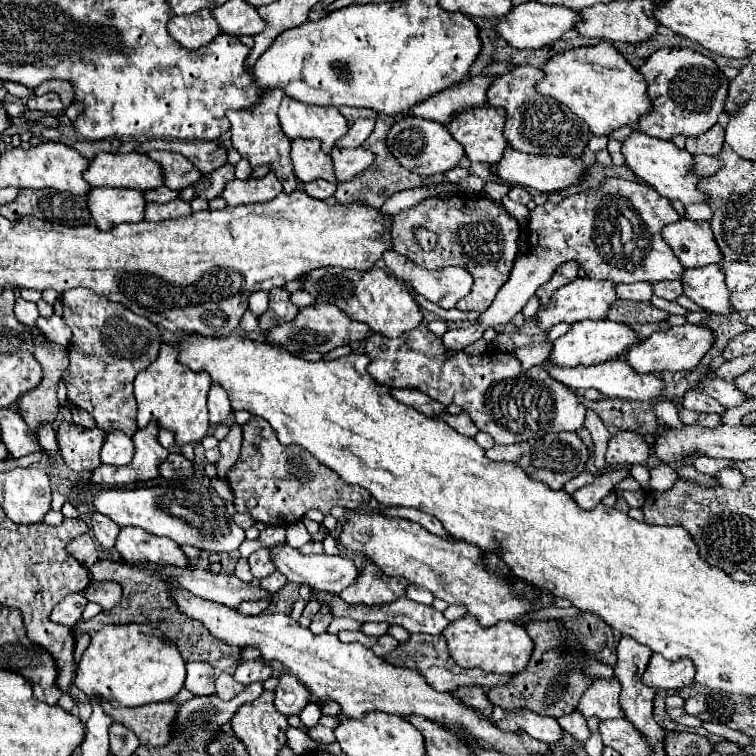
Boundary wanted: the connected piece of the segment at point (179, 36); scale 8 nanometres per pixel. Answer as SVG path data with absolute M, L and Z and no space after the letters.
M202 9L192 15L174 15L168 21L168 33L186 49L198 49L210 43L220 33L220 27L210 9Z

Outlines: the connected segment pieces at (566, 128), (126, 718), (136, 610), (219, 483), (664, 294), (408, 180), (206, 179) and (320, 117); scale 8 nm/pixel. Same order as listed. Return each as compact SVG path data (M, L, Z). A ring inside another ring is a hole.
M520 65L504 75L498 75L486 91L488 103L506 109L504 137L514 149L522 153L536 153L536 155L580 157L588 145L590 129L566 105L558 103L552 97L544 97L536 93L534 85L542 75L544 75L542 69L532 65Z
M98 699L102 703L106 715L110 715L116 723L130 727L134 735L138 735L140 745L160 747L170 739L170 725L176 717L176 703L150 703L150 707L112 707L106 699Z
M98 559L94 563L94 567L90 567L90 575L94 575L92 579L112 579L118 581L122 585L122 601L120 605L116 605L110 611L102 611L96 617L88 619L88 621L80 621L76 625L76 629L84 629L88 633L100 631L104 625L118 625L118 623L148 623L152 627L158 627L168 639L172 639L182 655L182 659L186 663L190 661L206 661L210 663L214 669L218 671L228 671L230 667L236 665L238 657L240 657L240 647L232 647L224 641L218 641L216 637L212 637L202 623L186 617L184 613L180 613L174 605L174 601L168 595L168 587L160 581L154 579L152 575L142 575L142 571L134 571L134 567L122 567L122 563L112 561L112 559Z
M216 477L216 479L210 480L210 485L223 501L233 503L233 493L227 481L220 479L220 477Z
M656 281L654 295L662 297L666 301L676 301L682 295L682 283L680 281Z
M376 119L376 127L372 131L372 135L362 143L364 149L372 151L376 157L374 157L374 163L362 171L362 175L356 175L352 181L346 181L346 183L340 183L334 197L338 203L354 203L354 201L364 201L366 205L372 205L372 207L380 207L390 195L398 193L398 191L404 191L408 187L422 187L424 185L424 177L412 173L412 171L406 171L396 159L394 155L388 151L386 147L386 131L388 131L388 125L382 121L382 119Z
M226 163L218 171L206 173L202 179L198 179L198 183L194 183L194 187L186 187L186 191L178 191L178 197L182 201L192 201L196 197L214 199L222 193L224 185L232 179L234 179L234 165Z
M288 97L282 99L278 117L286 137L320 139L322 149L326 153L330 153L336 147L336 141L342 135L346 135L346 129L348 129L344 115L336 107L304 105Z

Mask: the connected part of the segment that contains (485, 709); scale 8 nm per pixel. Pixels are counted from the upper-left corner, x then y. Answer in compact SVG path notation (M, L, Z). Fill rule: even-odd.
M458 687L454 691L454 697L458 697L466 705L478 709L484 717L492 715L492 703L488 701L488 697L486 697L482 687Z

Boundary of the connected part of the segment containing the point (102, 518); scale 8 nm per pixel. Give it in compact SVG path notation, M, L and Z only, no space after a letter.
M94 513L92 515L92 531L94 531L94 537L98 539L98 543L102 545L102 549L112 549L120 529L112 519L106 519L106 515Z

